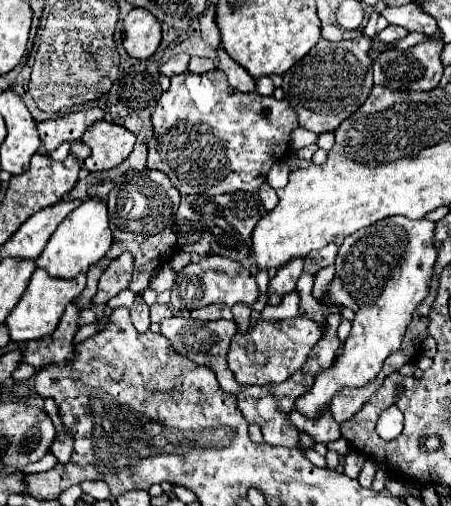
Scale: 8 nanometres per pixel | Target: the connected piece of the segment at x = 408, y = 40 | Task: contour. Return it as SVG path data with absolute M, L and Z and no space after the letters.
M411 32L411 34L407 34L403 40L399 40L399 42L395 42L395 44L399 44L399 48L401 48L401 50L407 50L407 48L411 48L411 46L415 46L415 44L423 42L423 40L429 40L429 38L427 38L427 36L423 36L421 32Z

